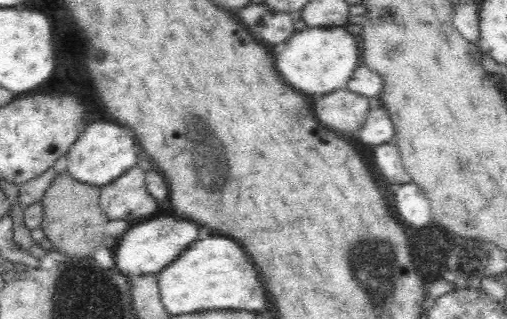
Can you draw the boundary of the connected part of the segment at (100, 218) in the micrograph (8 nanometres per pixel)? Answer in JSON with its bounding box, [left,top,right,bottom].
[40,172,118,258]

